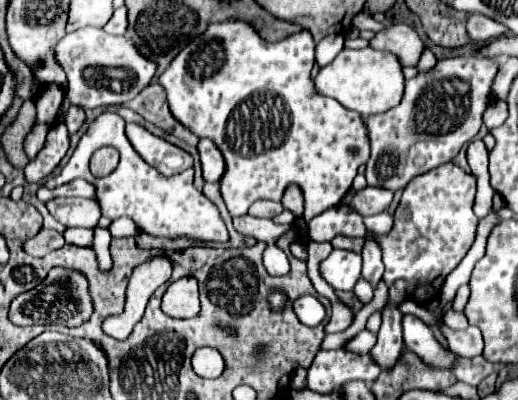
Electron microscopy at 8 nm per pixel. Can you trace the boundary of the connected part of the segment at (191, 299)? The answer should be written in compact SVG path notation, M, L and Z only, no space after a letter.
M190 276L172 282L162 297L162 311L168 316L180 314L178 318L194 318L200 314L198 282Z

